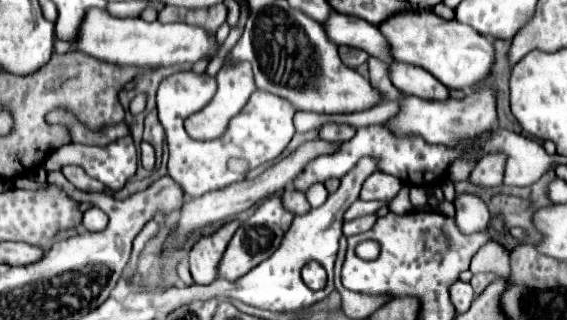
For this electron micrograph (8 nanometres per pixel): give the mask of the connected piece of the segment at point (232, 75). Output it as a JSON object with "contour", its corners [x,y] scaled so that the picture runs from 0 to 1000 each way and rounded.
{"contour":[[[395,200],[388,213],[388,225],[381,231],[381,250],[384,250],[384,288],[381,300],[374,306],[374,319],[356,338],[353,350],[339,356],[328,381],[325,381],[325,400],[328,413],[342,431],[342,438],[377,438],[388,428],[402,394],[402,375],[409,363],[416,363],[430,325],[437,319],[441,294],[451,281],[448,269],[448,244],[444,244],[444,206],[441,200]]]}

